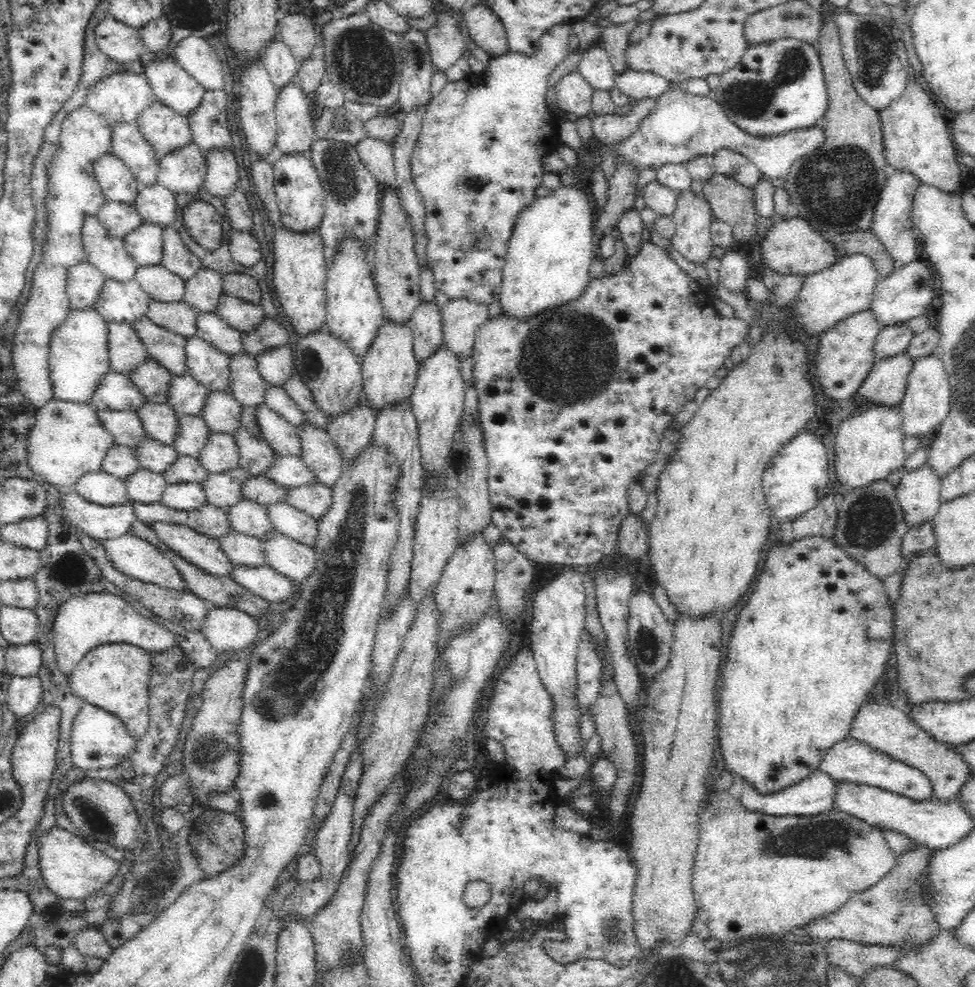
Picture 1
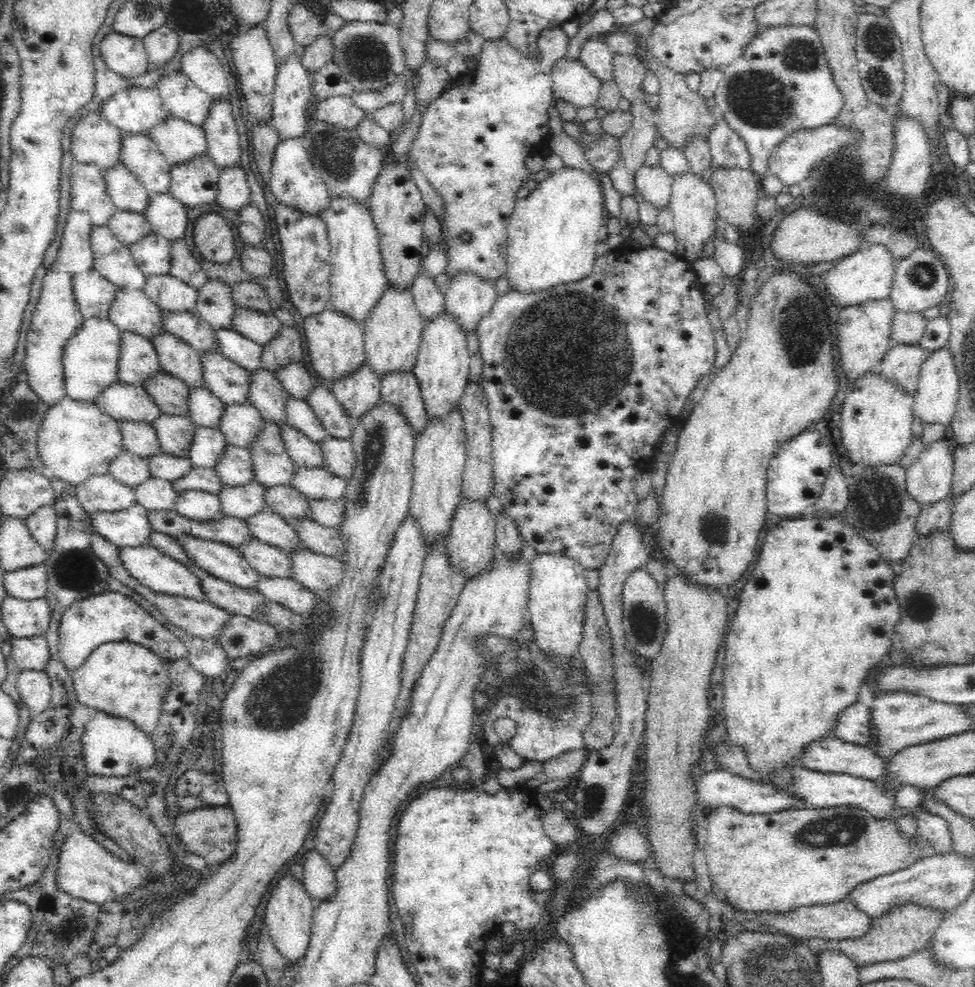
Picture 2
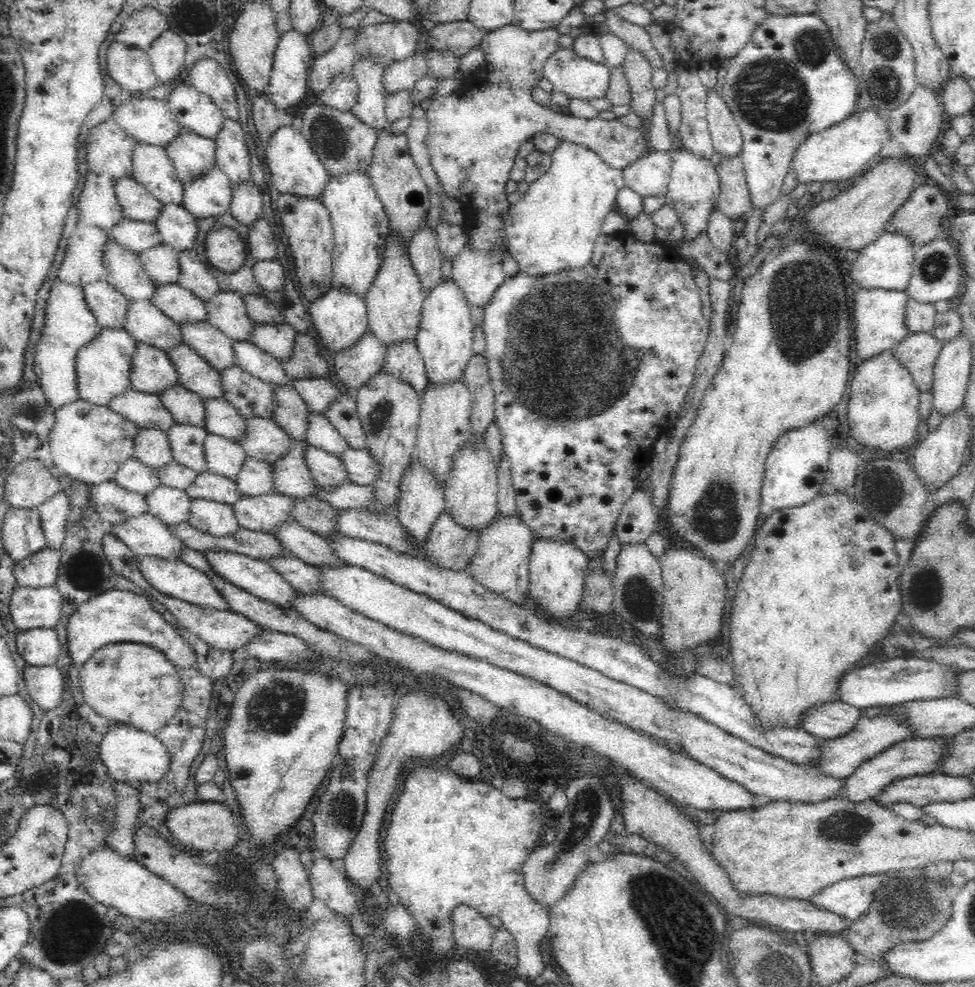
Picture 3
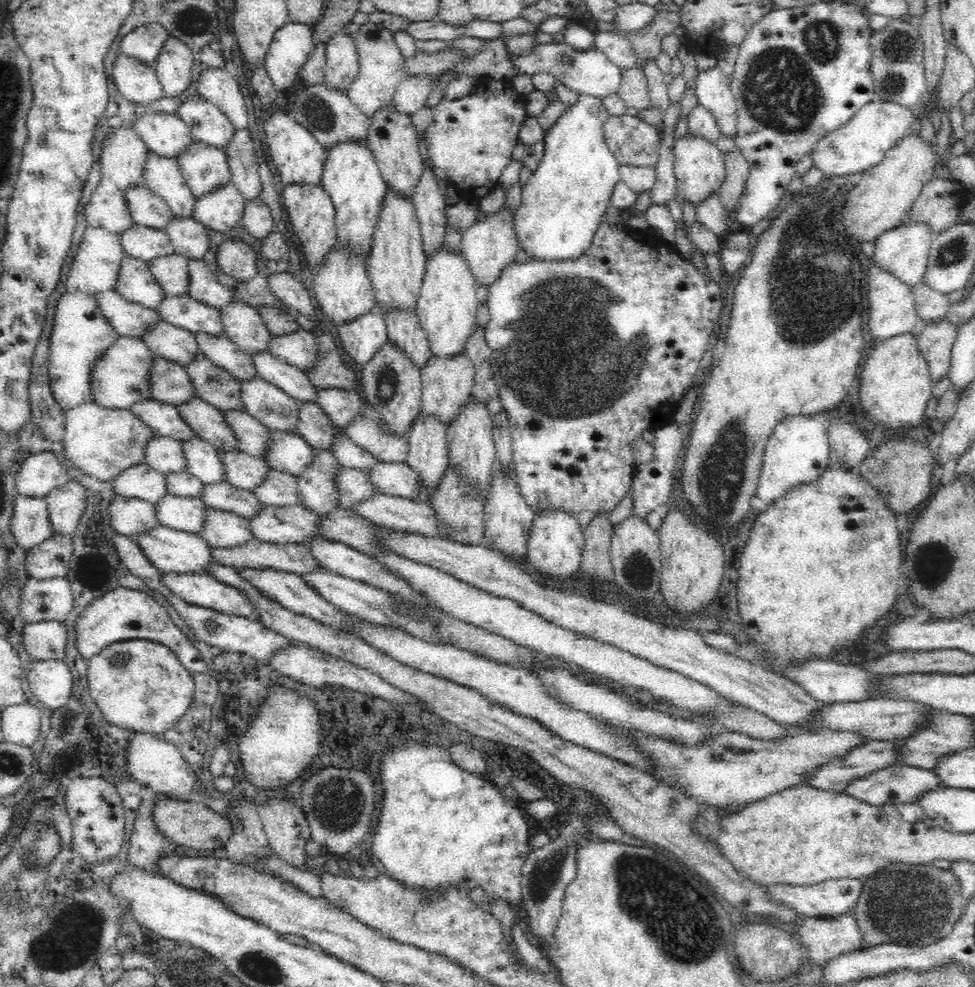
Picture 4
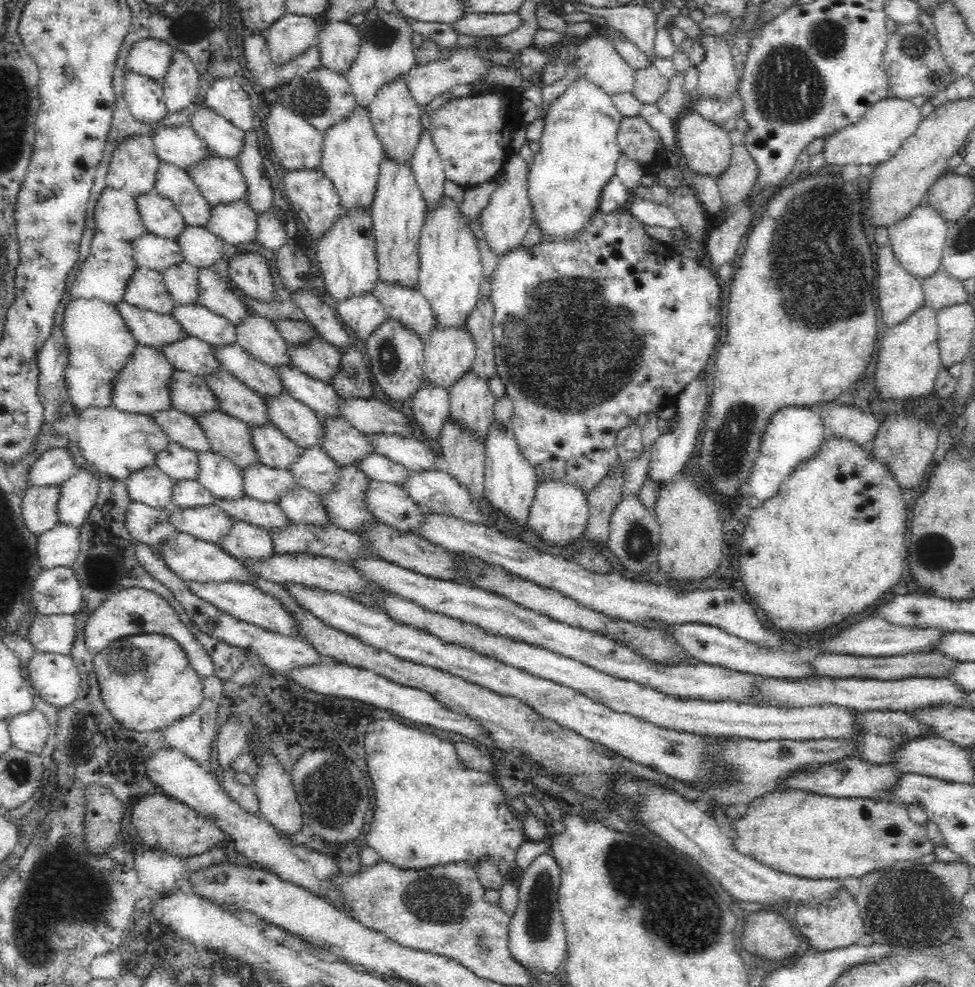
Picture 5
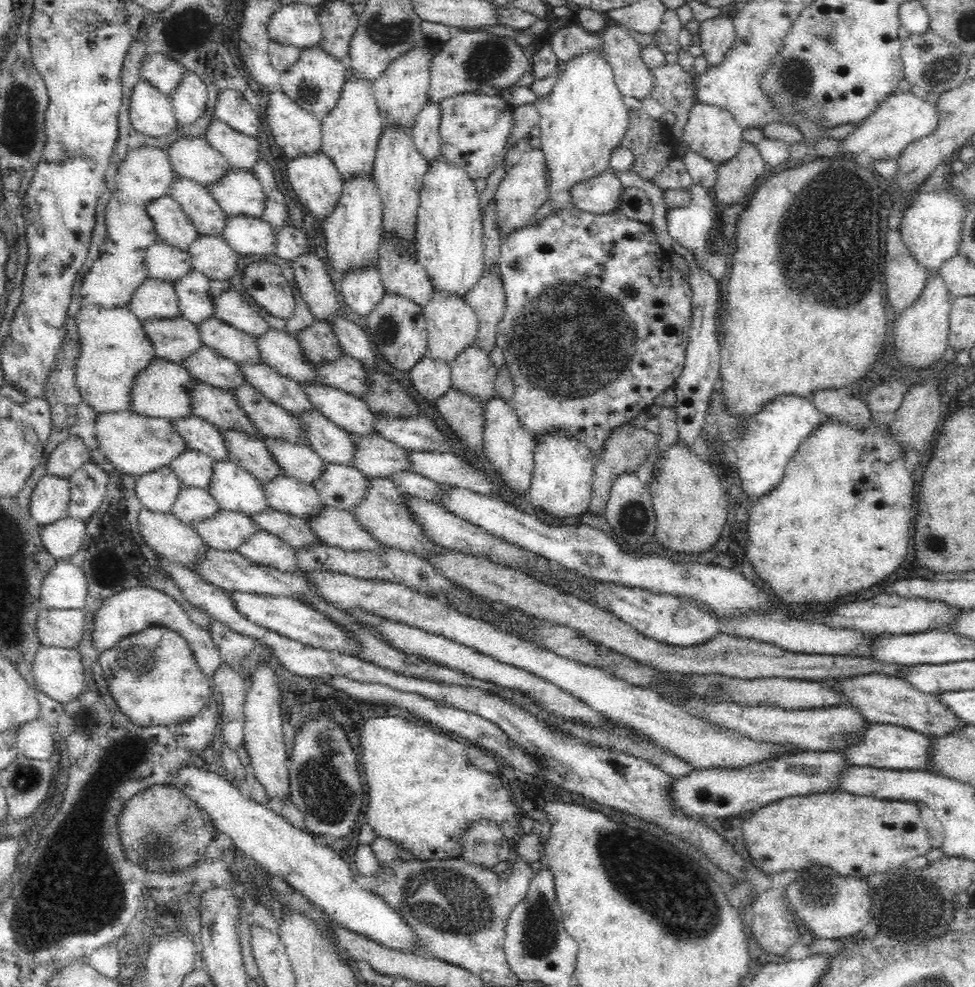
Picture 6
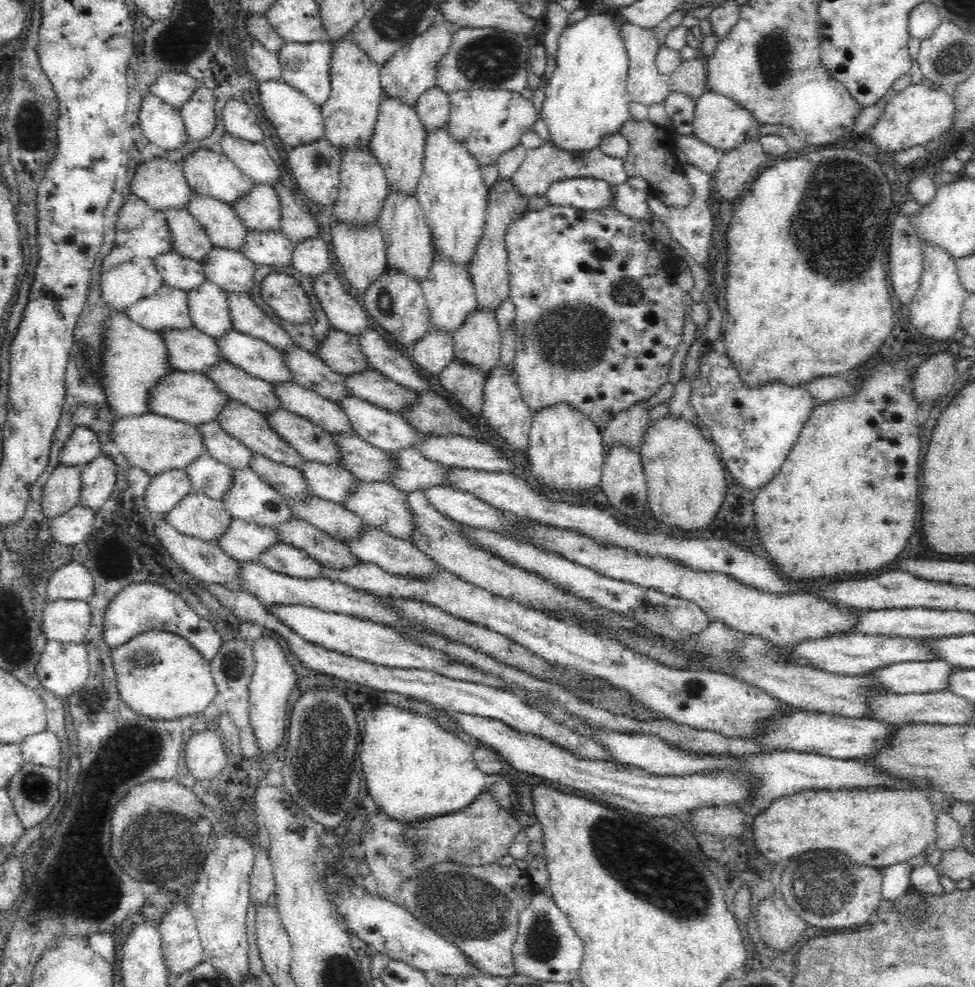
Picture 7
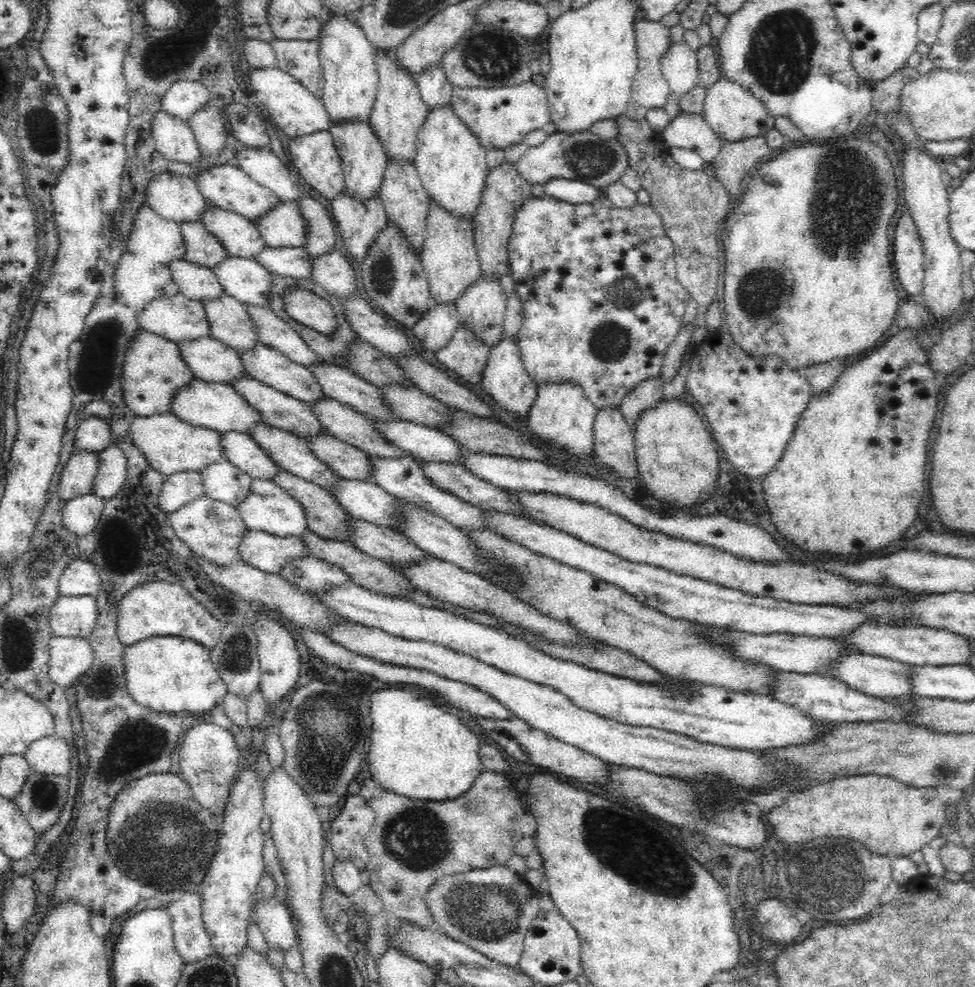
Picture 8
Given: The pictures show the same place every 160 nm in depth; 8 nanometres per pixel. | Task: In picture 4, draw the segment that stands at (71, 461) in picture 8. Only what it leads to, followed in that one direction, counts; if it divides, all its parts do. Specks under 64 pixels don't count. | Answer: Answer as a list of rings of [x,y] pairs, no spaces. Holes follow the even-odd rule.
[[[16,497],[9,529],[18,548],[29,551],[53,535],[45,498]]]

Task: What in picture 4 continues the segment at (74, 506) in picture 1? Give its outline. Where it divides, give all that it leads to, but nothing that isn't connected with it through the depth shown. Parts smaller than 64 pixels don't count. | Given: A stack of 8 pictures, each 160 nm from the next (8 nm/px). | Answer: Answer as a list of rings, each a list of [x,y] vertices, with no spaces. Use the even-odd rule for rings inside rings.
[[[160,523],[154,528],[132,533],[129,536],[143,552],[143,555],[160,571],[164,572],[205,572],[205,566],[211,558],[207,542],[199,533],[176,530]]]

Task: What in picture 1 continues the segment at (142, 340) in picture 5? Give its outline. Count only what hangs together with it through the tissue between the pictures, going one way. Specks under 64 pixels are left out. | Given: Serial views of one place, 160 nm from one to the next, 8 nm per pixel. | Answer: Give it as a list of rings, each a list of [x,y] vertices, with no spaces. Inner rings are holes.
[[[78,261],[67,266],[66,288],[71,308],[93,308],[94,299],[106,280],[93,264]]]

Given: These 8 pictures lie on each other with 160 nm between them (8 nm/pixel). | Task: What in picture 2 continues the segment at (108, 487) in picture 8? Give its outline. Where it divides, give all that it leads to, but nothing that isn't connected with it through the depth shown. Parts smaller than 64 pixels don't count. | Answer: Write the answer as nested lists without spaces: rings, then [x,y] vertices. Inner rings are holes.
[[[53,505],[38,508],[23,519],[23,523],[32,540],[35,540],[48,553],[52,552],[56,532],[56,515]]]

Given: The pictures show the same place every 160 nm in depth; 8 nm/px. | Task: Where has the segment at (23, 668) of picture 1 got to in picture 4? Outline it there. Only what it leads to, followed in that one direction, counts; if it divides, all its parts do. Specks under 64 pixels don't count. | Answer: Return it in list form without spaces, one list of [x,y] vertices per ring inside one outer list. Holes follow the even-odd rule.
[[[63,622],[26,624],[22,629],[22,647],[33,661],[60,660],[65,655],[66,637]]]

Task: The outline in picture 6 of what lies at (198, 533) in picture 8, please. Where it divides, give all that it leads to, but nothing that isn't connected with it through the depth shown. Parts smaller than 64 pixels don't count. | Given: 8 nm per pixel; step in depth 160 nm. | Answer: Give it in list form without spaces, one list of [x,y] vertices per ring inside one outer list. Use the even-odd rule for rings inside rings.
[[[182,486],[171,506],[172,513],[186,524],[212,516],[218,509],[219,504],[207,489],[197,486]]]

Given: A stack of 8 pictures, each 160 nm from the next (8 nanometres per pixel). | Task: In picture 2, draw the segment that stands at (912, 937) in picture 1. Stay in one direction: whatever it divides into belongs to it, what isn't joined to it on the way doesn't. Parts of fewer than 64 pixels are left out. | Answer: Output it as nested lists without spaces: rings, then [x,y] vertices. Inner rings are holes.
[[[842,901],[822,906],[808,906],[806,908],[798,908],[794,912],[786,912],[786,914],[762,912],[762,914],[756,914],[756,916],[765,924],[772,925],[792,939],[799,941],[801,938],[824,938],[827,942],[833,944],[844,939],[868,936],[874,930],[874,922],[878,918],[871,917],[866,911],[862,911],[858,907],[858,903],[854,903],[854,901]]]

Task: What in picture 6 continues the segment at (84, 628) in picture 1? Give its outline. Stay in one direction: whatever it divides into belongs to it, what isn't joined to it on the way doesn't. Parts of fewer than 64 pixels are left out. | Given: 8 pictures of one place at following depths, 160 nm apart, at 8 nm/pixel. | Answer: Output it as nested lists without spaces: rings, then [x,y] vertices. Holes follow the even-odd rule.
[[[147,586],[128,588],[126,592],[118,592],[118,594],[106,598],[106,602],[102,602],[102,606],[98,608],[93,620],[91,639],[94,642],[94,647],[98,651],[104,652],[104,650],[108,650],[117,644],[122,637],[146,630],[148,627],[168,628],[182,636],[192,650],[198,668],[208,678],[213,677],[218,668],[222,666],[218,648],[212,643],[209,631],[194,625],[180,607],[179,602]]]

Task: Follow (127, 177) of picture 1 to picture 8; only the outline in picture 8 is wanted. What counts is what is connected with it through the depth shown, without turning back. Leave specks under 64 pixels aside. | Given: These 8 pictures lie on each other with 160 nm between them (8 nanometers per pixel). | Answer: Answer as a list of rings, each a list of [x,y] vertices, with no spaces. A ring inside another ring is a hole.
[[[200,220],[182,221],[179,223],[179,231],[186,249],[184,260],[211,268],[218,264],[222,257],[228,256],[216,237],[210,235]]]

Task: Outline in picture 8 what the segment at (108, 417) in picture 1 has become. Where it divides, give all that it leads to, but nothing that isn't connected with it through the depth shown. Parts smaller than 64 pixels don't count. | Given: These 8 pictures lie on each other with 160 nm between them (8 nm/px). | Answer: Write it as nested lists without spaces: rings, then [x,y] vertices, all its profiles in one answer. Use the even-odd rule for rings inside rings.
[[[225,458],[210,462],[199,470],[203,494],[214,500],[224,501],[232,506],[240,502],[250,486],[251,476],[238,470]]]

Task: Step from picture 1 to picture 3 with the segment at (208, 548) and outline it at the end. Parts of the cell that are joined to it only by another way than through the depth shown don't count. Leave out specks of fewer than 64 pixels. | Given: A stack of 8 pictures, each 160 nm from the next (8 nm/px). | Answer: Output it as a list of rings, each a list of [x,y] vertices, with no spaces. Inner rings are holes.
[[[204,549],[201,553],[210,568],[223,580],[263,600],[286,607],[289,606],[292,596],[296,594],[296,591],[284,582],[282,577],[277,572],[274,572],[270,565],[263,562],[262,559],[255,559],[239,552],[226,551],[226,549]]]

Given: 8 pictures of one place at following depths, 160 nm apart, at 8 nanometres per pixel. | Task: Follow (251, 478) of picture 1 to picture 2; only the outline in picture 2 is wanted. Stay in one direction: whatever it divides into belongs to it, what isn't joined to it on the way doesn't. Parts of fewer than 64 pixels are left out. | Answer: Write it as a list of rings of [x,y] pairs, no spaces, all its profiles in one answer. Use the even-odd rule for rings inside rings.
[[[289,484],[264,486],[262,498],[265,504],[264,508],[282,515],[284,519],[308,517],[308,498]]]

